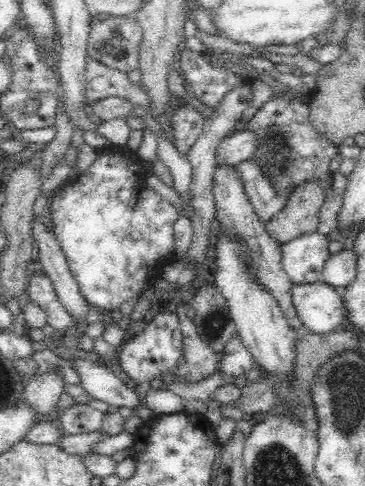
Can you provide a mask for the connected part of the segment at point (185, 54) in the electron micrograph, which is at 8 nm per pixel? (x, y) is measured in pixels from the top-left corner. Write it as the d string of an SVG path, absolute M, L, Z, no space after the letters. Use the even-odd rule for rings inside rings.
M183 47L180 48L180 70L189 95L197 96L199 101L203 101L205 105L214 108L215 105L219 105L219 101L223 99L223 95L229 89L235 89L237 85L243 85L248 82L241 75L235 75L235 73L226 71L223 68L211 66L203 53L187 50Z

